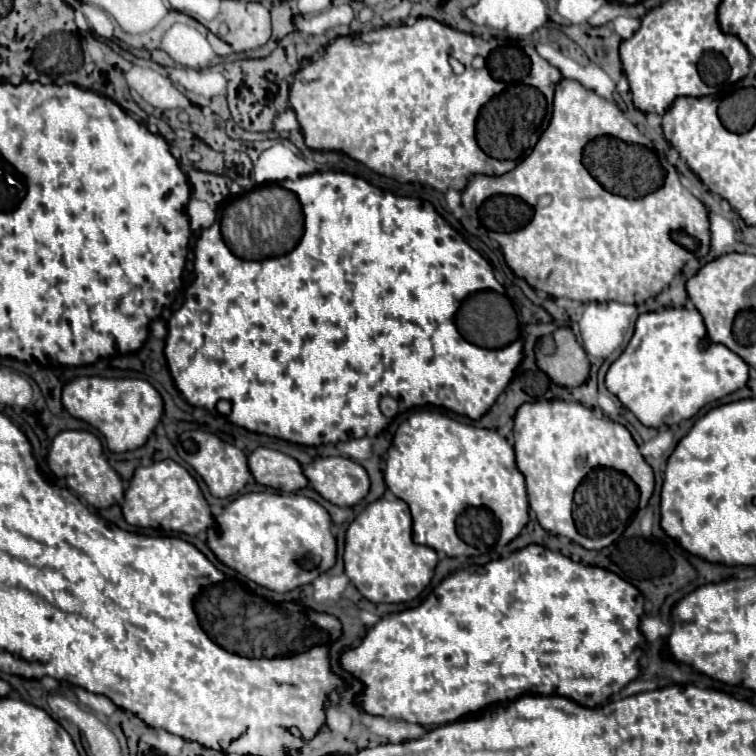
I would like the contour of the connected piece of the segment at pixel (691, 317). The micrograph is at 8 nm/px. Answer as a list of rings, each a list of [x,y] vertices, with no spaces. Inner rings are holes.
[[[672,307],[666,311],[644,313],[636,321],[636,329],[628,347],[610,365],[606,375],[606,387],[646,427],[676,425],[680,421],[686,421],[694,417],[704,405],[728,393],[734,393],[736,389],[742,389],[748,383],[748,365],[736,353],[732,353],[730,349],[726,349],[726,345],[720,345],[720,343],[710,343],[708,347],[702,347],[704,343],[706,343],[706,325],[702,315],[696,309]]]

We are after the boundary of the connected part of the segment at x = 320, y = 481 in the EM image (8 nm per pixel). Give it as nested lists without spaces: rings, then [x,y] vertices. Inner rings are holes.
[[[318,457],[304,467],[304,475],[326,501],[340,507],[356,505],[370,489],[366,469],[346,457]]]

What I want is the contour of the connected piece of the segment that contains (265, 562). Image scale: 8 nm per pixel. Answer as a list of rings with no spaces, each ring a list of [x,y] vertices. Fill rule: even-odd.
[[[266,491],[248,493],[234,499],[224,509],[224,513],[216,517],[216,525],[208,529],[208,545],[224,565],[236,569],[246,579],[270,591],[284,593],[312,583],[320,573],[334,567],[336,539],[330,527],[332,521],[328,511],[314,499],[304,495],[280,495]],[[302,555],[308,555],[302,559],[304,569],[298,565],[298,557]],[[312,555],[319,555],[320,563]]]

